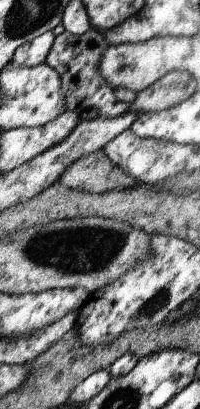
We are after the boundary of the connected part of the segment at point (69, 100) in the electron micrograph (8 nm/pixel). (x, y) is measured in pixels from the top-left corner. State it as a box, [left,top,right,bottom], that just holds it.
[45,25,132,118]

